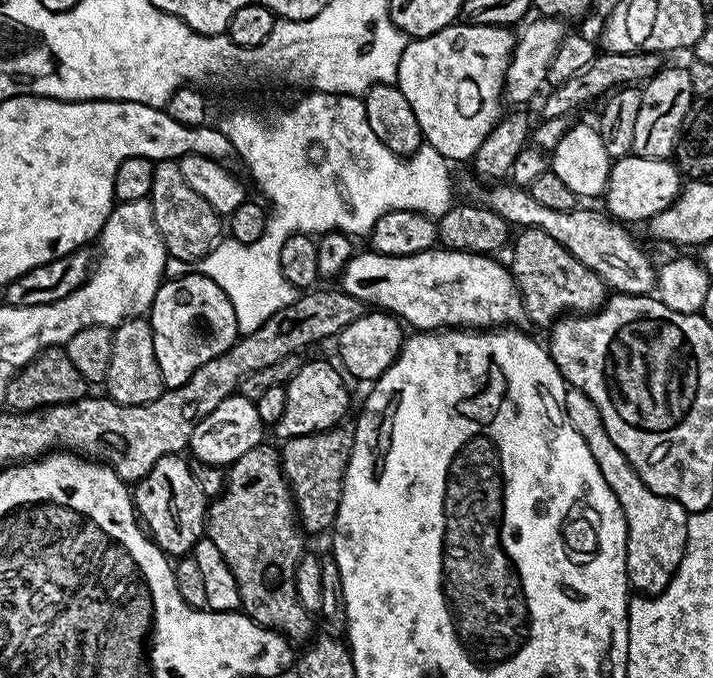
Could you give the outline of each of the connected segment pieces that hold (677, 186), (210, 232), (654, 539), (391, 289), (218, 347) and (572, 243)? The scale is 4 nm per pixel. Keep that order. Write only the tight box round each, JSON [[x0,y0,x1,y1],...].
[[603,154,682,222],[148,160,222,265],[564,388,689,597],[338,250,525,332],[150,270,238,389],[484,183,655,295]]

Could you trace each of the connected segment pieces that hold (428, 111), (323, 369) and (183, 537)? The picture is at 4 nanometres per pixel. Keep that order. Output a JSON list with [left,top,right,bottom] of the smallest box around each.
[[396,22,516,161],[274,360,348,438],[134,454,206,558]]

